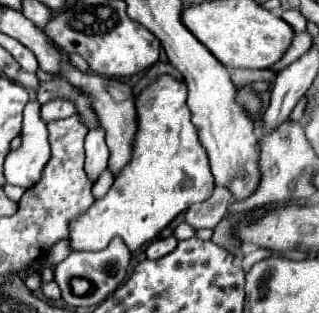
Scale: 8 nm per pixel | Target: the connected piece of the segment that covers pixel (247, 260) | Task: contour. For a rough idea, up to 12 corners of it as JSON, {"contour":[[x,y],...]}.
{"contour":[[264,247],[252,249],[244,257],[244,269],[272,257],[274,251]]}

